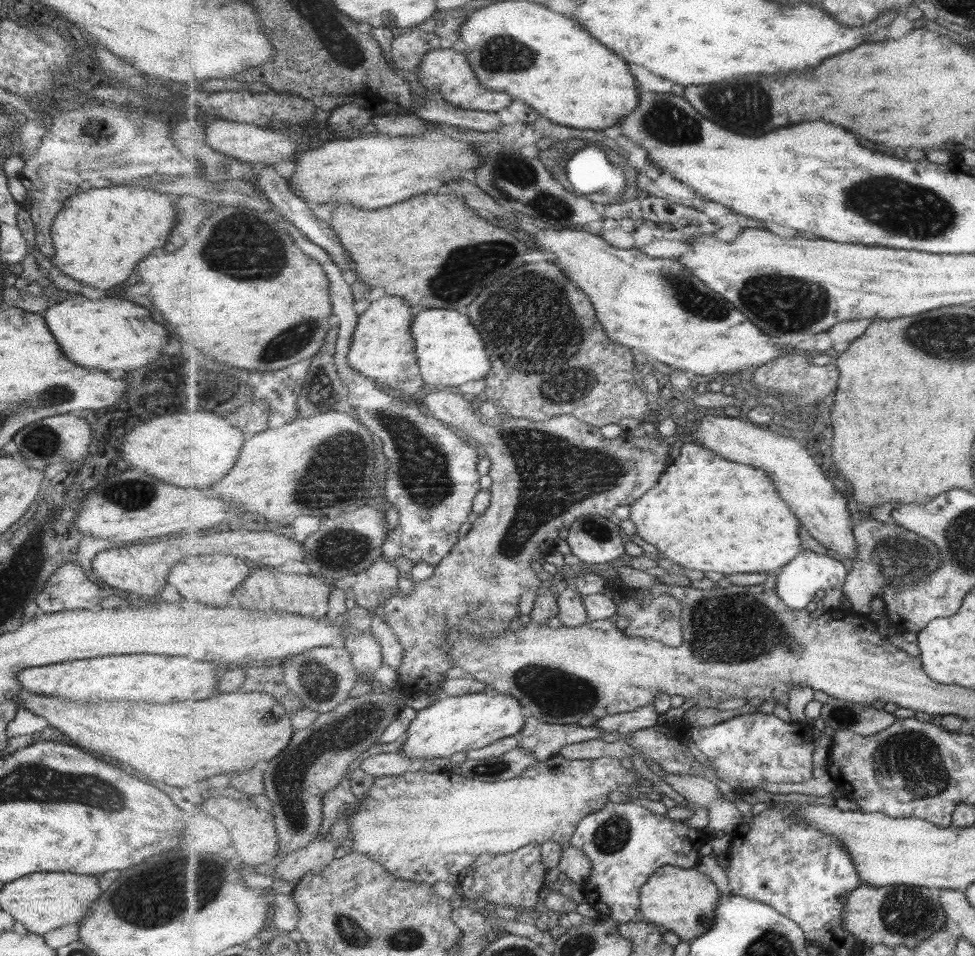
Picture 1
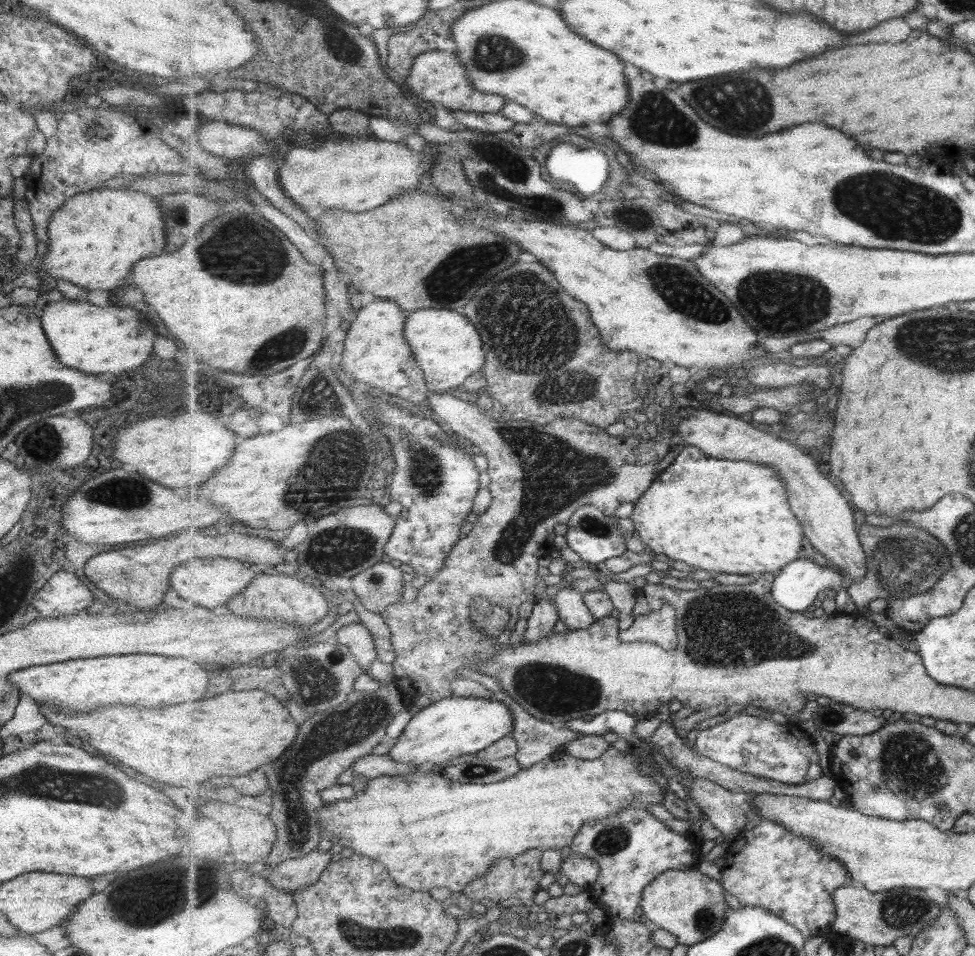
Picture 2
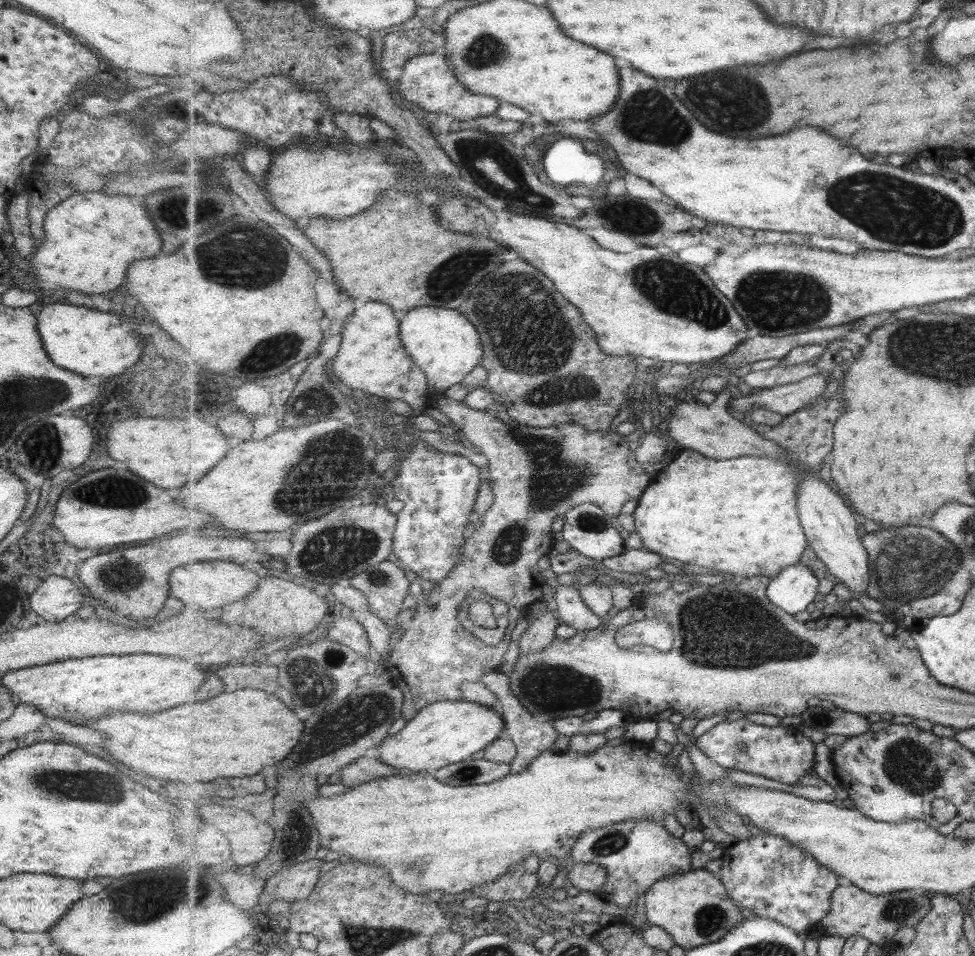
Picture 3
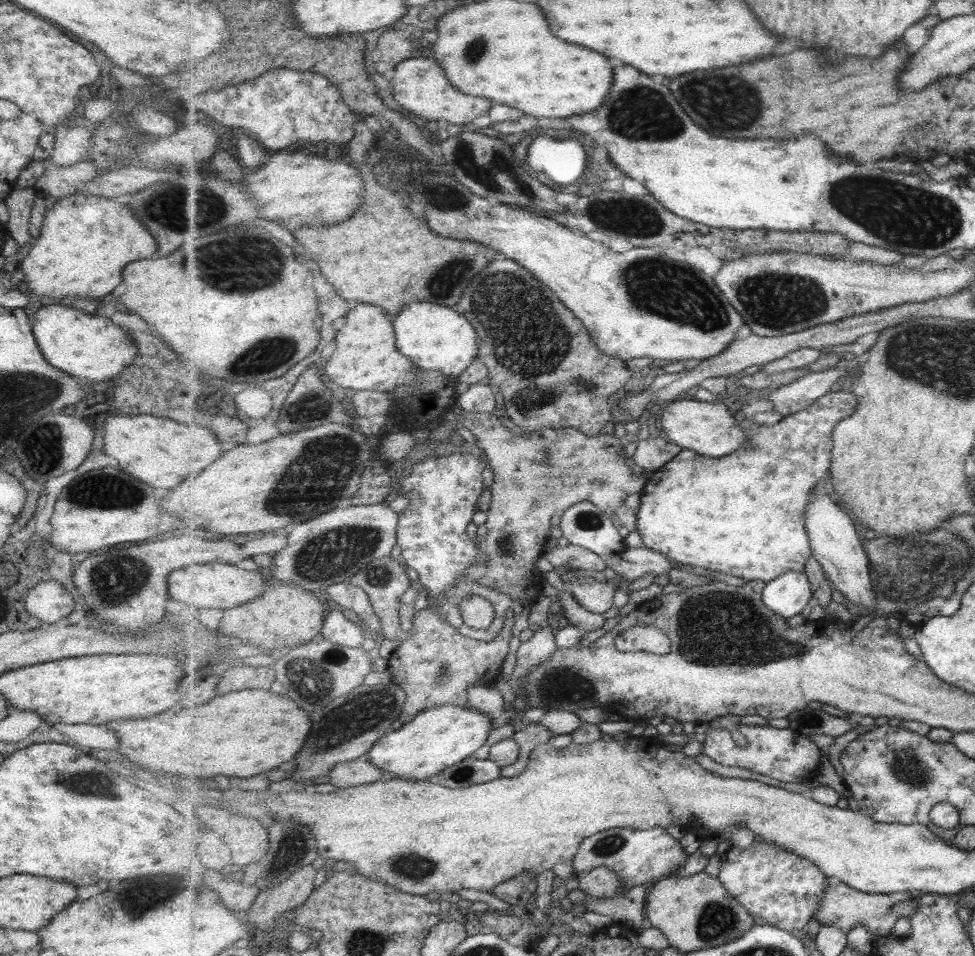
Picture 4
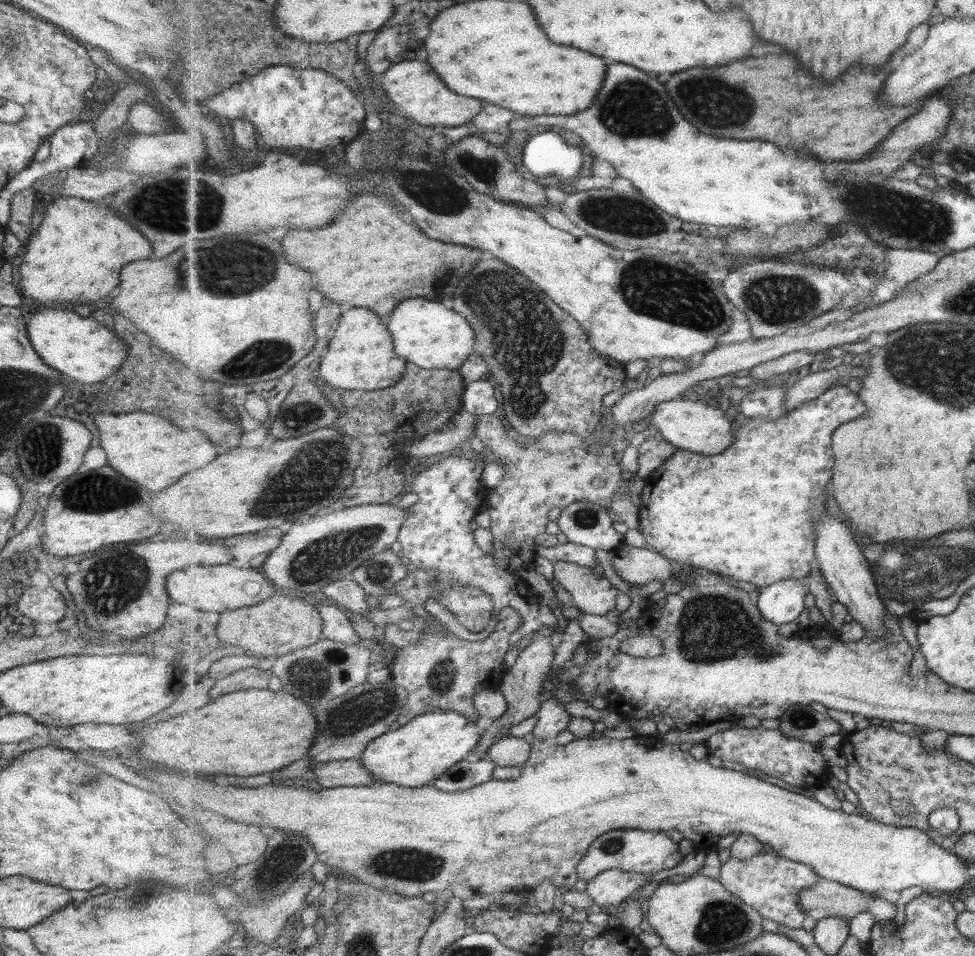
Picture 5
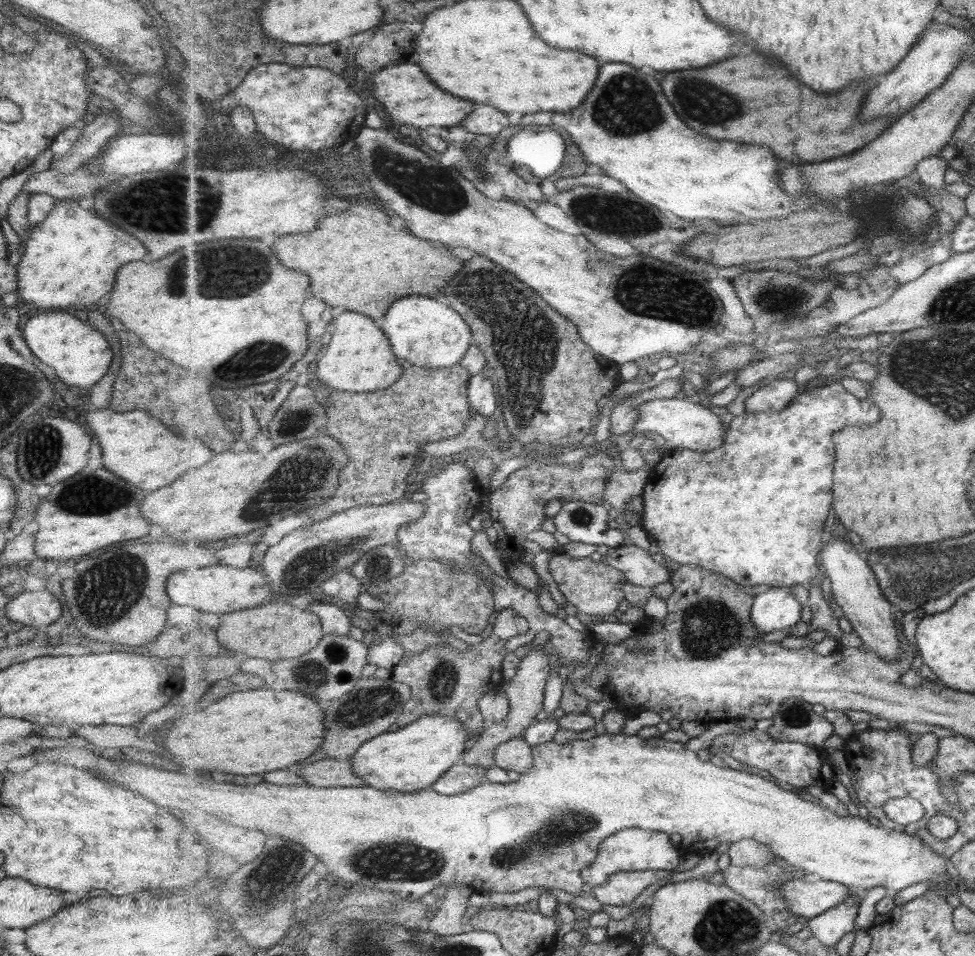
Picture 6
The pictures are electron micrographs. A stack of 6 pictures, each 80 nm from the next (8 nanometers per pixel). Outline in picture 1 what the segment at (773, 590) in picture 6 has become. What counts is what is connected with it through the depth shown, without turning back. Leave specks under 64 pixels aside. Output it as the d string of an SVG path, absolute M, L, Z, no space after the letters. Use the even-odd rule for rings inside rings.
M803 548L795 559L778 571L777 594L787 606L795 610L803 610L807 608L809 602L817 599L819 590L843 588L848 572L849 570L847 570L847 566L843 566L843 562Z

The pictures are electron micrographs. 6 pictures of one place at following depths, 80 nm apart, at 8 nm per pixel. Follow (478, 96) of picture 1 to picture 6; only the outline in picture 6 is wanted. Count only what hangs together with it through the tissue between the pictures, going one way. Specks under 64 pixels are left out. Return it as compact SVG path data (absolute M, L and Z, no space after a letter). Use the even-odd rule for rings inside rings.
M399 64L374 73L372 78L372 93L374 98L384 107L392 122L409 124L425 129L429 126L452 127L461 125L468 114L476 108L469 100L461 100L453 94L447 94L429 78L424 68L417 64Z

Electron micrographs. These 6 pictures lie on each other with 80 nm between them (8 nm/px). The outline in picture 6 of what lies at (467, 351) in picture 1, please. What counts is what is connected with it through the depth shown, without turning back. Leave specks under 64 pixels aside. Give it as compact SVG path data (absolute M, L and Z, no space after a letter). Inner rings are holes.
M409 296L396 300L380 325L392 342L393 352L399 360L408 361L425 369L444 369L461 364L474 336L468 322L453 307L438 298Z

